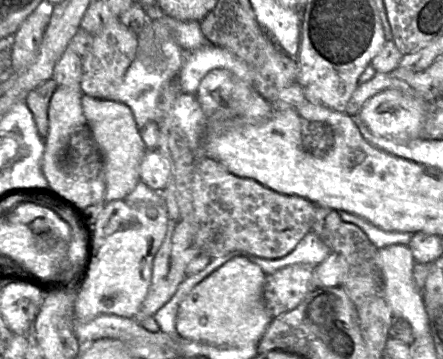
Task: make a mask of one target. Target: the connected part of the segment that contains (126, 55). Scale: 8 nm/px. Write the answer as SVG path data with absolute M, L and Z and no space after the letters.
M110 21L99 33L93 36L91 50L81 58L82 75L80 88L83 94L96 99L105 99L122 82L137 56L137 36L124 24Z

